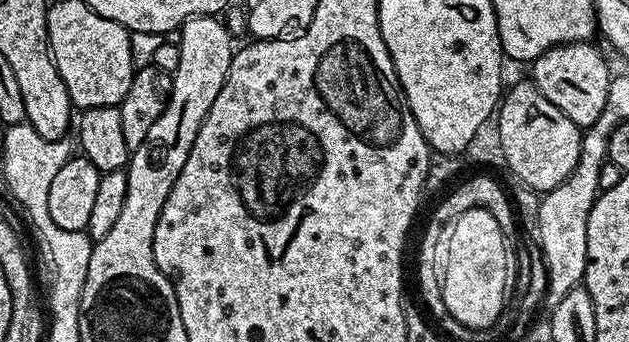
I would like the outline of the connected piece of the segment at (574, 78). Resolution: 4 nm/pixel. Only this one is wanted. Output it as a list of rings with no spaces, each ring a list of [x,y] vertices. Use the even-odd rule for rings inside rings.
[[[592,42],[559,44],[558,47],[543,52],[530,64],[530,68],[532,68],[531,83],[536,85],[536,89],[546,99],[554,102],[554,106],[558,106],[558,110],[562,110],[562,114],[566,114],[566,118],[570,118],[570,122],[574,122],[582,130],[590,128],[594,122],[598,122],[598,114],[602,114],[602,110],[606,106],[606,94],[610,90],[610,82],[613,78],[613,73],[608,72],[608,64],[604,61],[603,54],[594,45],[595,43]]]

